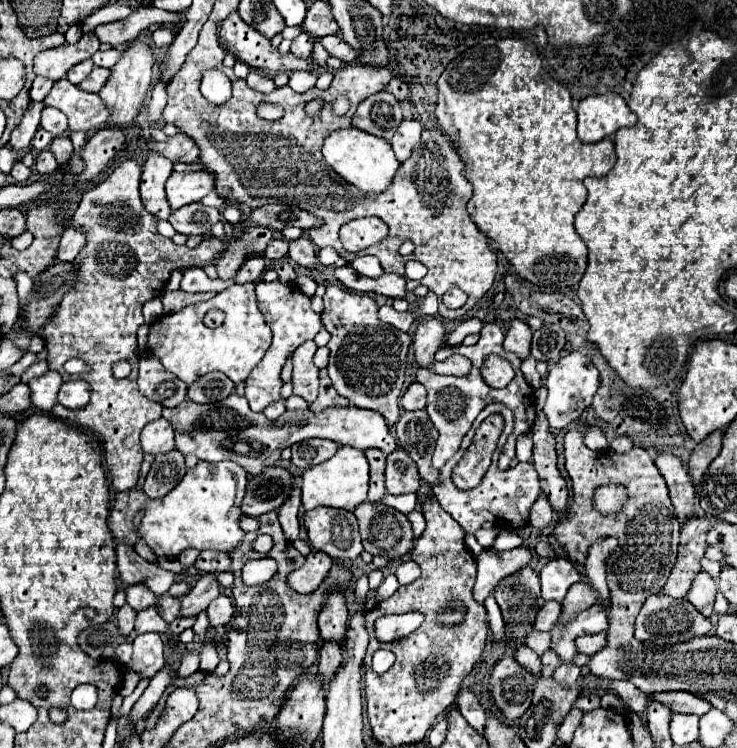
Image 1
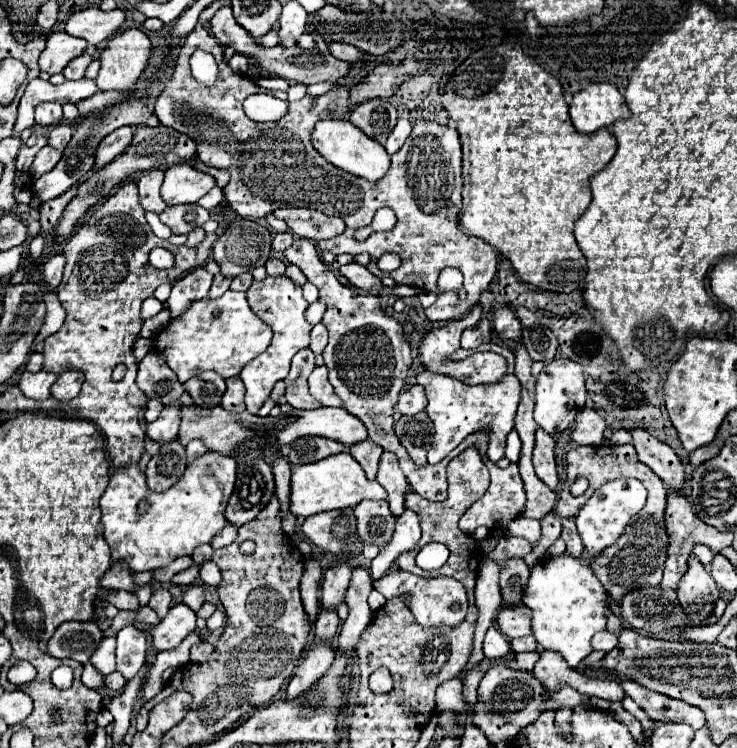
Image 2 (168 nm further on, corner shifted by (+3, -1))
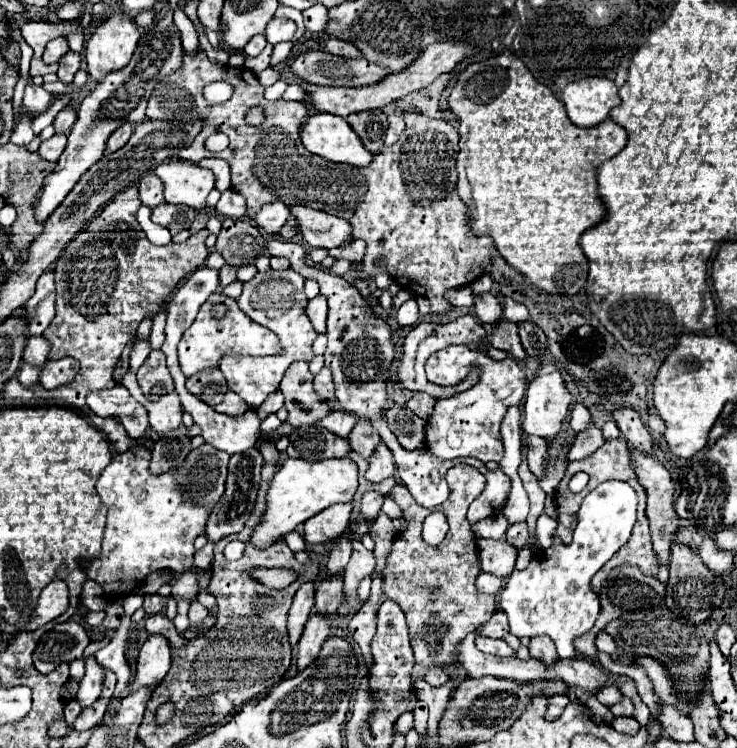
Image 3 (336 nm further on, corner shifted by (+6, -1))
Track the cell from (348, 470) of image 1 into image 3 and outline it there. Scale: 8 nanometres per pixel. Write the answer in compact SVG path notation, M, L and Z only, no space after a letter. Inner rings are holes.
M285 459L283 465L279 467L279 471L273 475L271 483L269 483L269 491L267 491L267 509L265 515L261 517L259 525L255 527L249 545L257 547L257 549L267 549L269 545L275 545L279 539L283 539L287 533L291 533L299 523L305 523L307 519L311 519L313 515L317 515L319 511L335 505L335 503L345 503L351 501L353 495L357 491L357 465L349 459L323 459L323 461L303 461L303 459Z

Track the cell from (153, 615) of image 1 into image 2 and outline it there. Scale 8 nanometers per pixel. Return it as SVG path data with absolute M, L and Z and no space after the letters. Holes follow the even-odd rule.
M128 625L116 635L116 639L116 669L126 679L132 679L146 659L146 633Z

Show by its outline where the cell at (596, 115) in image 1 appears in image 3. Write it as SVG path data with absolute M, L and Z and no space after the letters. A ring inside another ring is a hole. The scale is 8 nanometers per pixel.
M585 77L569 83L561 101L569 119L579 127L599 125L609 117L609 111L621 103L617 85L605 77Z

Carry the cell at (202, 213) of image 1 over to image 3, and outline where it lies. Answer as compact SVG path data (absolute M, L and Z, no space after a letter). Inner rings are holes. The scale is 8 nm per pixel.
M163 201L153 209L151 219L153 219L153 223L167 227L171 231L171 235L175 235L175 233L191 227L191 223L195 219L195 211L189 209L187 205L171 205L171 203Z

